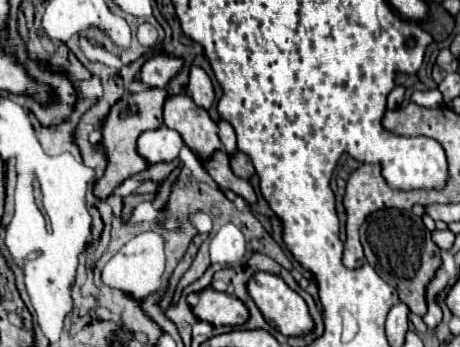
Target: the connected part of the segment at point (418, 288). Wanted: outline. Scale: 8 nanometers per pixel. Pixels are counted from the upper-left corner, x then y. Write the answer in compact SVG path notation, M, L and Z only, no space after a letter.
M397 208L377 210L361 226L361 244L365 248L367 262L399 292L401 302L405 302L411 312L425 316L425 288L441 266L441 250L433 242L431 232L425 228L423 220L413 212Z

